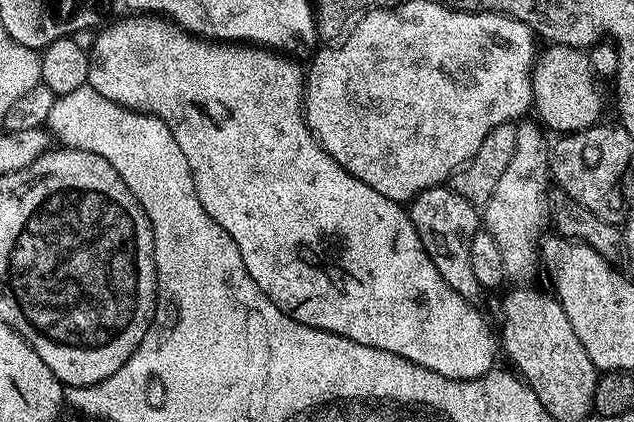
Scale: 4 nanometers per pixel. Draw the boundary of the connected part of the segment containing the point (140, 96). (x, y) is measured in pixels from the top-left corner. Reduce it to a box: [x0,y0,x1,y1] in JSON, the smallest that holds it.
[88,18,499,380]

